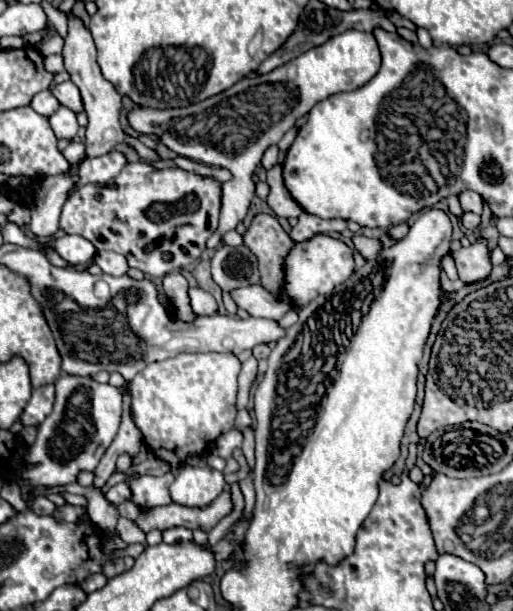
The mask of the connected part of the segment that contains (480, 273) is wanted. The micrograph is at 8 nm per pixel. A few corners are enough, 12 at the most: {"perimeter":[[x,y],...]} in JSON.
{"perimeter":[[479,236],[453,254],[461,282],[489,278],[487,244]]}

